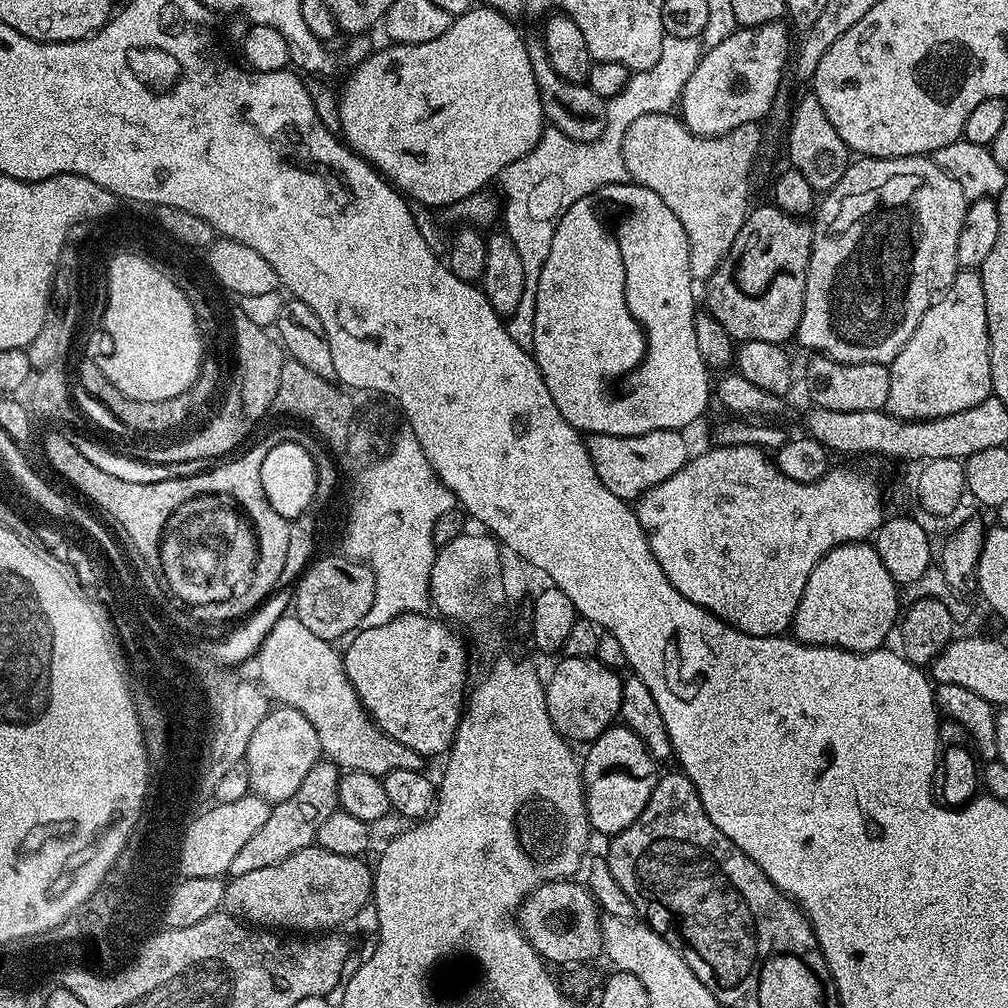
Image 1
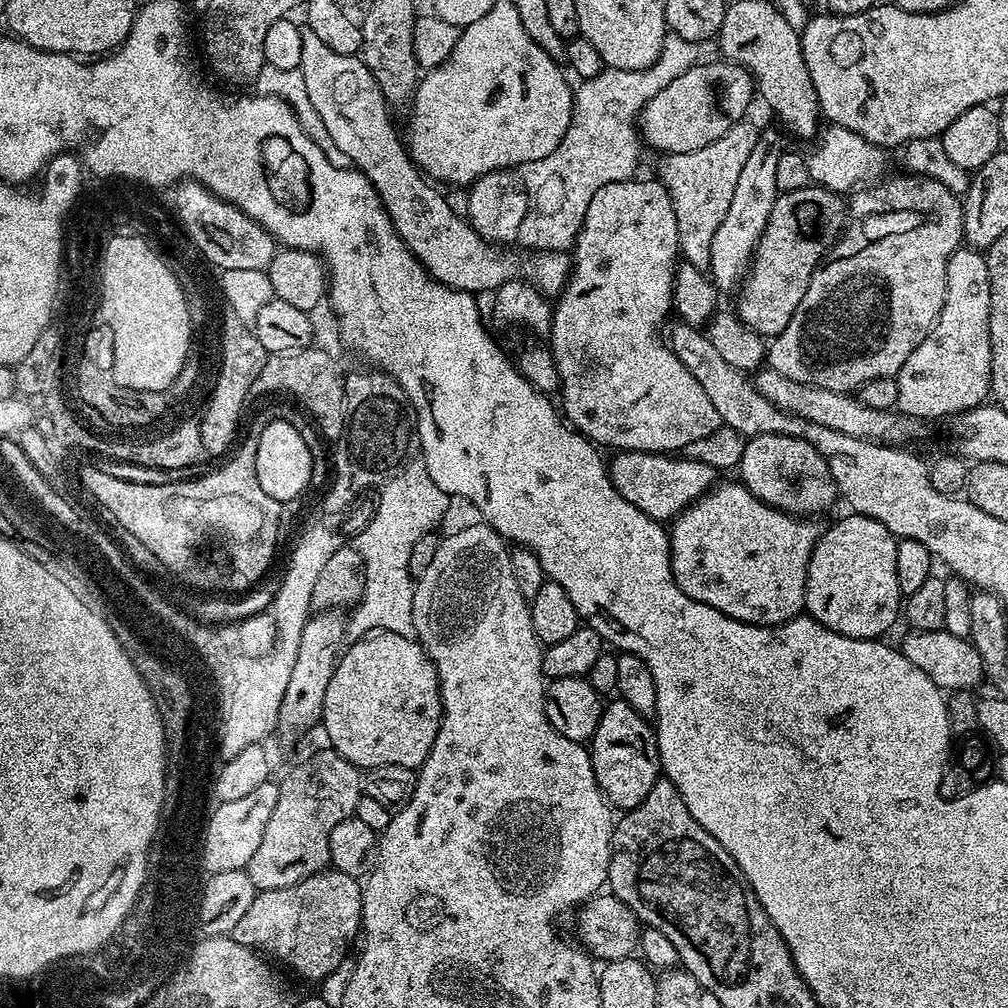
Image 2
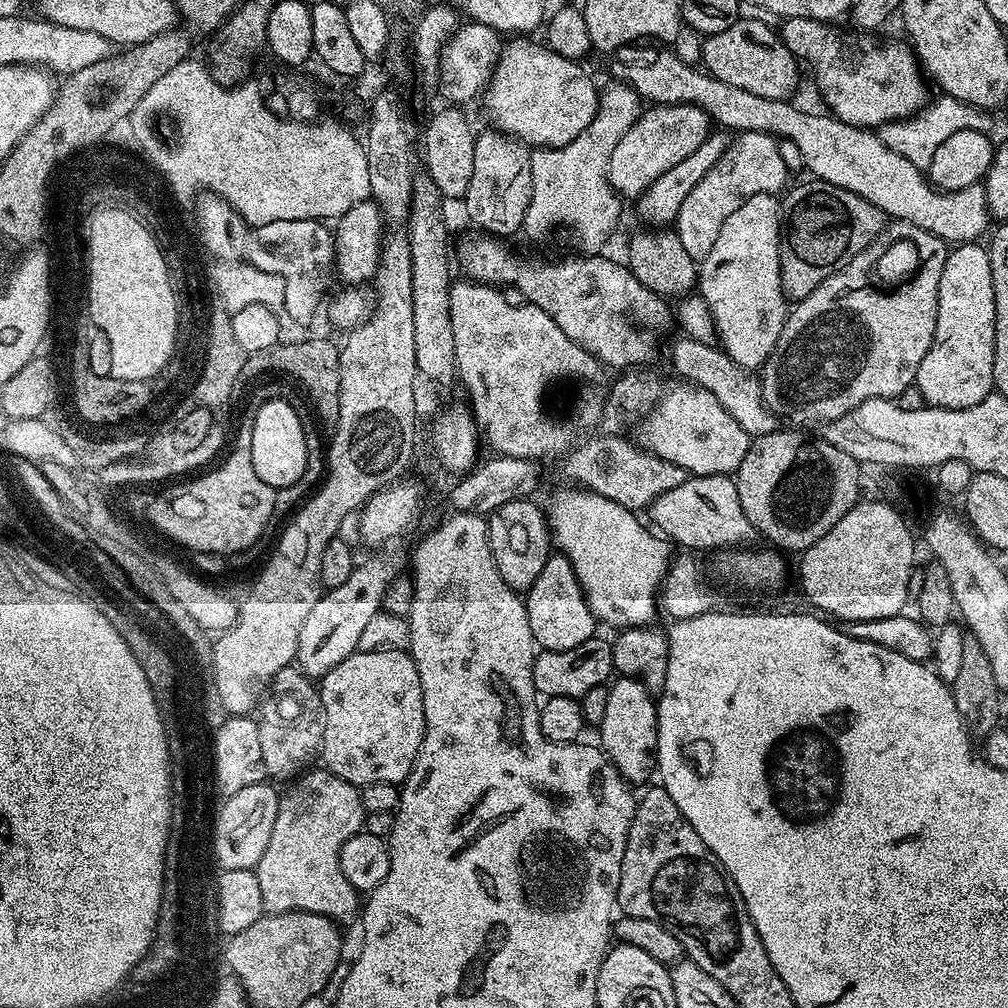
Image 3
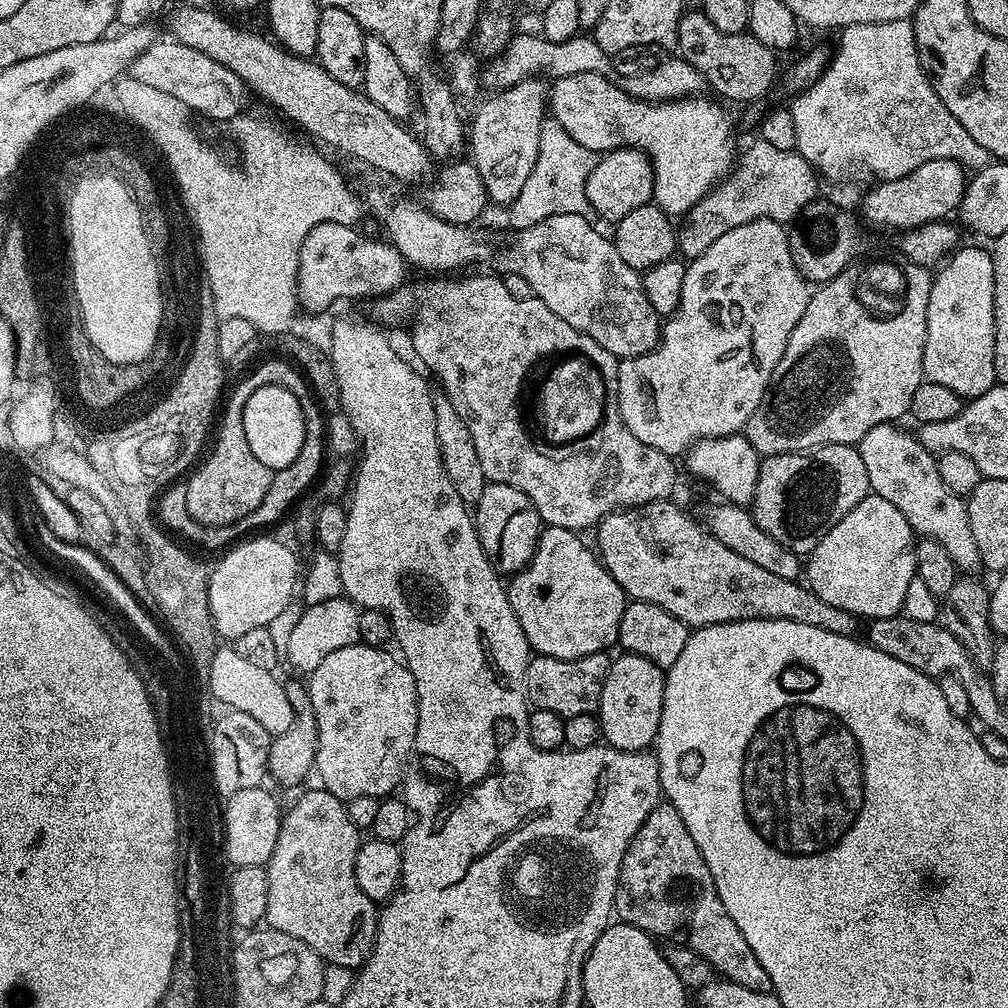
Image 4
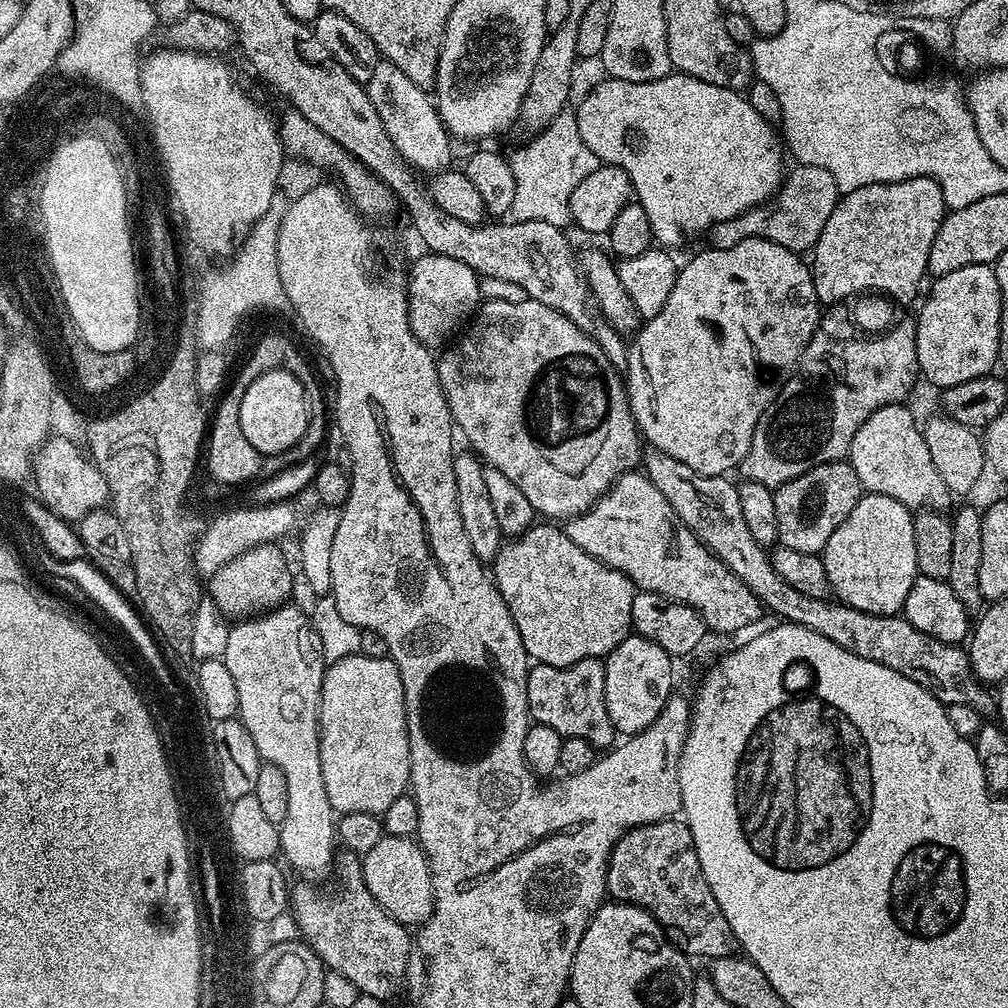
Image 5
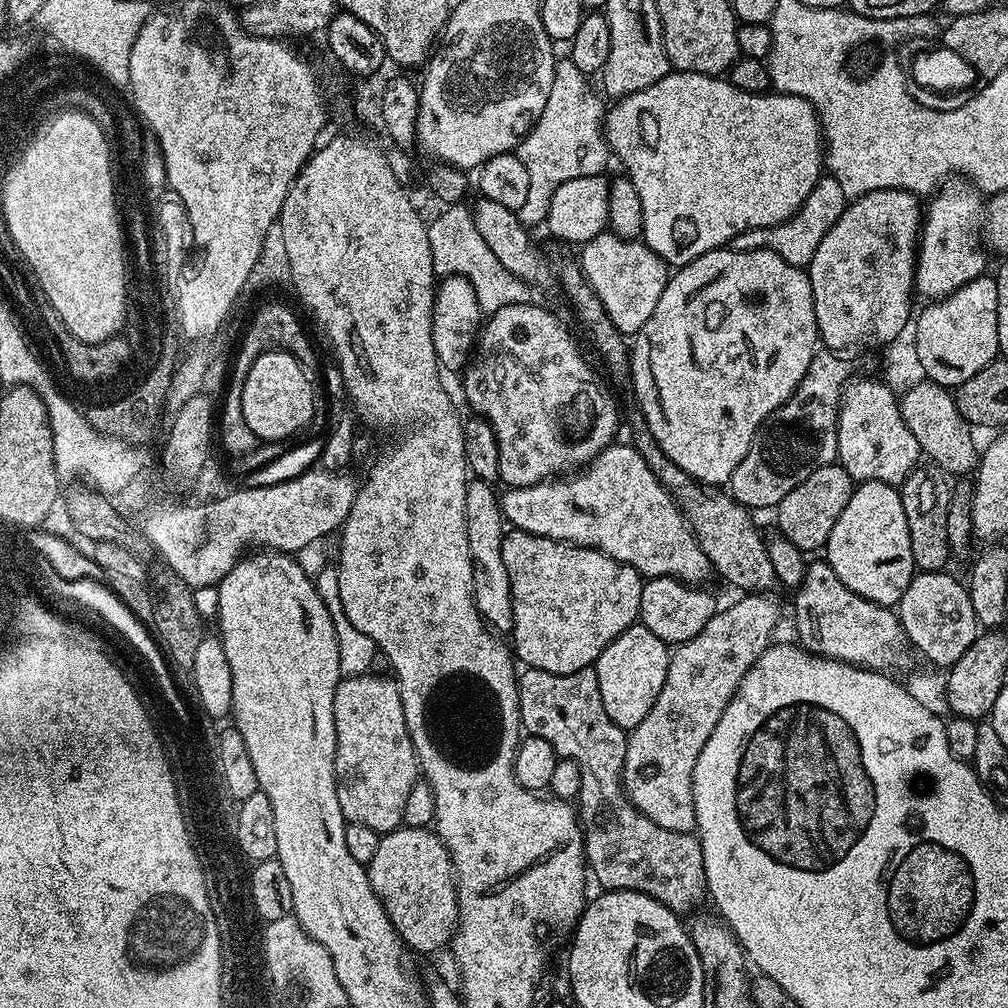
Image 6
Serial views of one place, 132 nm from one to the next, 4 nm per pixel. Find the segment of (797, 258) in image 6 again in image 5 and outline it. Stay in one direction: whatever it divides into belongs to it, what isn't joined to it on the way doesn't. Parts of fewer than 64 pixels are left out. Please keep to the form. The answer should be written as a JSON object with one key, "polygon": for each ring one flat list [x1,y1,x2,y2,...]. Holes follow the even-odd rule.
{"polygon":[[809,164,793,169,785,175,779,192,771,200,708,229,707,243,714,248,730,250,730,246,738,246,738,242,746,242,746,238,762,238,778,242,778,246,786,246,786,250,797,254,811,253,818,242,818,234,822,234,822,226,826,226,826,218,830,218,842,194,827,170,818,170,818,166]]}

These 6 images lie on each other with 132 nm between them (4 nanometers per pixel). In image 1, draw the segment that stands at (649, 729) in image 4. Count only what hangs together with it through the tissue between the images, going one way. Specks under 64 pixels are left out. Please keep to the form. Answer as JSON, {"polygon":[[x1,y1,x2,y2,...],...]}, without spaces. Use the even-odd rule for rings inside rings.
{"polygon":[[623,726,606,729,587,748,588,753,582,756,582,771,588,823,593,833,601,832,604,838,611,838,630,827,638,814,646,810,646,802,650,802,658,779,658,762,642,738]]}

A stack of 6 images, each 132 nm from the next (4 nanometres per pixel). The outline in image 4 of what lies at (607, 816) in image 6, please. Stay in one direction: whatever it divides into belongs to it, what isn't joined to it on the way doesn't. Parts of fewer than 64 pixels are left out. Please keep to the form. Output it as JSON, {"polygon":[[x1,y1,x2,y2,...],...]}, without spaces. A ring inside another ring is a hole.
{"polygon":[[607,651,586,654,582,658,550,658,539,654,528,661,524,675,524,691,532,708,550,710,565,718,574,714,593,714,600,707,602,686,610,670,613,657],[667,802,657,804,654,822,644,824,638,830,638,834,634,834,620,863,620,879,616,881,614,912,623,923,633,924,634,927,642,929,653,937,665,936,666,939,672,940,668,942,683,942,690,950,706,958,713,973,719,974,723,979,732,980,738,986,746,986,746,990,772,991,770,974,762,970,762,962,758,962,758,958,754,958,754,950,746,946,746,938,742,930,738,930,734,918,726,914,726,906,722,906,722,898,718,898,718,890,714,886,710,870,694,838,690,838,690,830,686,830,686,822,682,822,682,814,678,814,678,810,674,810,672,804]]}

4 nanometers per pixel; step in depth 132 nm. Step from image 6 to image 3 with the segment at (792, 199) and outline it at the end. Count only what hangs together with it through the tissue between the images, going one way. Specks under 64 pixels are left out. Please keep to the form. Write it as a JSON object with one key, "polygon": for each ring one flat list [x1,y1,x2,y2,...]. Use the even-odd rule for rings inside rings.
{"polygon":[[520,42,508,47,501,53,496,70,488,82,482,101,488,107,488,116,492,119,491,127,497,132,513,137,525,146,536,148,561,148,568,144,596,117,602,101,596,97,596,84,580,69,581,65,574,60,562,58,551,52,546,46]]}

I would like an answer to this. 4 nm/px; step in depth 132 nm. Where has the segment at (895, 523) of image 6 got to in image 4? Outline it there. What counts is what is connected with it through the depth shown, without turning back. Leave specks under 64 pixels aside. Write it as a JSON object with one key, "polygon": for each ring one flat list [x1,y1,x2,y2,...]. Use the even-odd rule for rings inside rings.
{"polygon":[[870,494,865,500,858,502,858,506,854,506,854,510,850,510,850,514,846,514,846,518,842,518,842,522,838,522,838,526,829,530,818,542,818,546,814,546,814,550,806,560,807,587,811,588,814,594,818,594,818,598,822,598,822,602,830,602,830,606,838,606,838,610,846,610,857,618,868,616,869,621,874,621,897,615,903,609,906,590,910,590,910,582,916,579,916,542,917,537,912,531,910,522,906,522,906,518,902,518,902,510,898,510,898,506,894,506,891,502,886,502,886,498]]}

